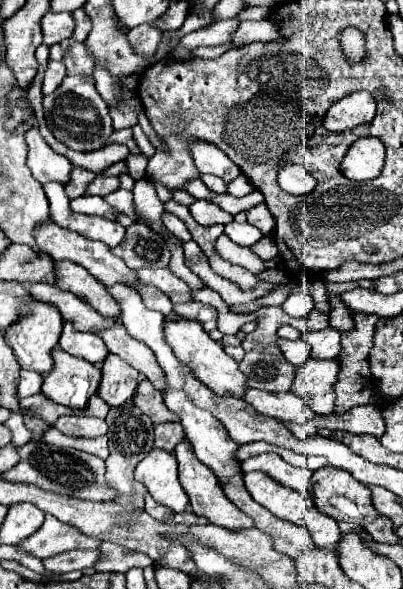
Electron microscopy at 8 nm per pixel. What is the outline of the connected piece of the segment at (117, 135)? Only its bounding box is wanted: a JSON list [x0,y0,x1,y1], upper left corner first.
[105,128,141,154]

